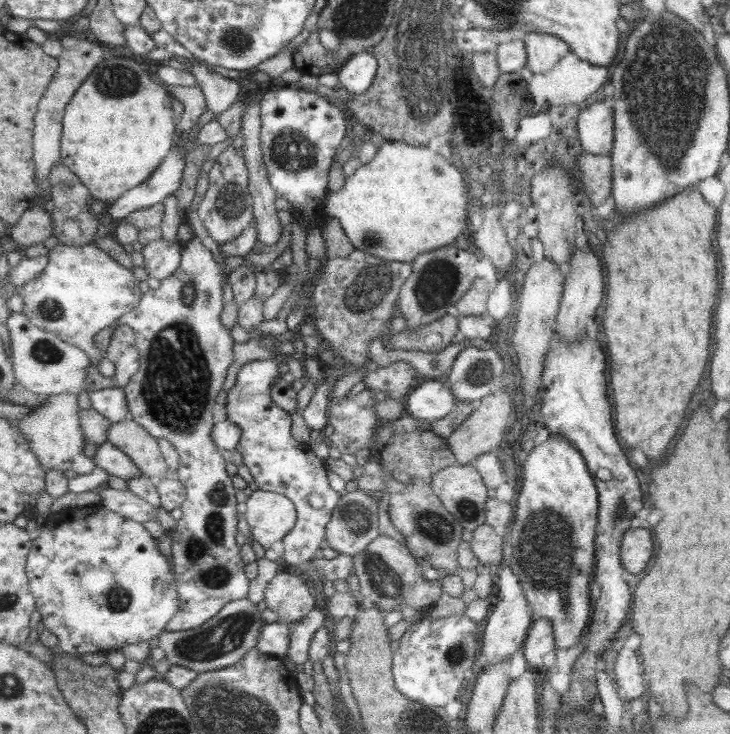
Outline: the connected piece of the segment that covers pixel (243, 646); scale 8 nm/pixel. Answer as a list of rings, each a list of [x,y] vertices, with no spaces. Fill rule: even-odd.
[[[242,598],[228,602],[216,616],[204,621],[198,628],[162,632],[154,644],[164,650],[171,665],[185,666],[199,673],[215,671],[236,664],[246,652],[256,647],[265,623],[257,606]]]

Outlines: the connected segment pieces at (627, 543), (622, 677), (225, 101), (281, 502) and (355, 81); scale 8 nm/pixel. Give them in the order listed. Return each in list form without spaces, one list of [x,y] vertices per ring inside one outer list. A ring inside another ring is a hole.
[[[644,528],[628,529],[621,542],[622,567],[631,574],[640,574],[652,560],[652,538]]]
[[[625,647],[619,650],[613,672],[623,701],[634,702],[634,698],[640,698],[644,694],[642,664],[636,652]]]
[[[198,62],[190,64],[190,72],[204,94],[208,112],[220,116],[238,99],[240,86],[234,79],[230,80]]]
[[[257,489],[252,491],[246,503],[246,517],[253,538],[267,551],[278,540],[282,540],[296,524],[297,510],[294,503],[287,497],[277,492]]]
[[[371,52],[355,54],[337,72],[339,88],[345,88],[352,95],[366,93],[376,73],[377,60]]]

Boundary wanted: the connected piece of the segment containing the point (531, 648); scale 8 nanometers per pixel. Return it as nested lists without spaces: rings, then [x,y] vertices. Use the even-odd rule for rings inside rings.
[[[544,618],[534,619],[528,636],[520,648],[531,669],[541,670],[541,662],[548,652],[556,649],[552,623]]]

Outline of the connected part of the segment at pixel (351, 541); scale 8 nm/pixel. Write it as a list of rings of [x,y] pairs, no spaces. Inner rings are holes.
[[[358,489],[342,495],[325,528],[325,546],[337,550],[341,555],[351,557],[359,552],[364,552],[368,544],[379,535],[377,512],[378,502],[374,501],[372,494],[364,493]]]

